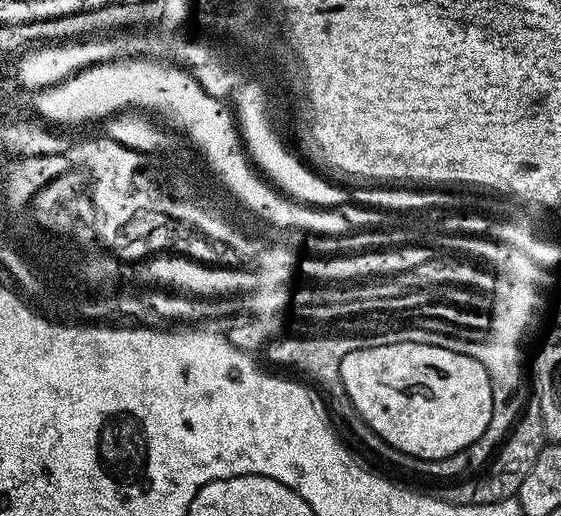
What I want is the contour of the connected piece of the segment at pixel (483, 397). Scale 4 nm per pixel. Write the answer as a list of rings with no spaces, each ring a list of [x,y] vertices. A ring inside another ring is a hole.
[[[397,342],[394,346],[365,346],[362,350],[350,350],[350,354],[346,354],[346,358],[342,358],[340,363],[340,383],[343,395],[354,409],[355,415],[361,416],[370,426],[370,430],[374,430],[374,434],[383,438],[390,447],[397,448],[398,451],[418,459],[436,460],[458,454],[459,451],[468,449],[478,438],[482,438],[486,426],[490,426],[492,383],[482,362],[474,362],[474,358],[470,358],[466,354],[454,354],[454,350],[442,350],[442,346],[438,346],[434,342],[429,342],[426,346],[417,346],[415,342]]]

